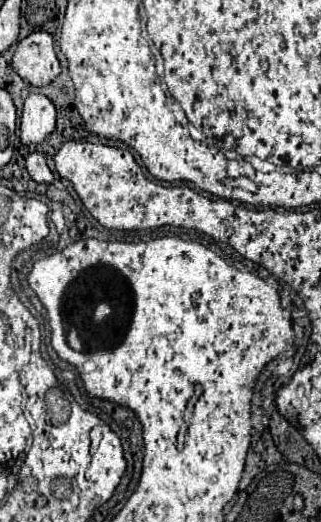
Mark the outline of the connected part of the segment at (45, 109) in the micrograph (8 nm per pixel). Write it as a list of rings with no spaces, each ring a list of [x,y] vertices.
[[[32,92],[22,108],[20,118],[20,140],[24,146],[28,144],[40,144],[46,140],[46,136],[52,134],[56,126],[56,108],[54,104],[38,94]]]

